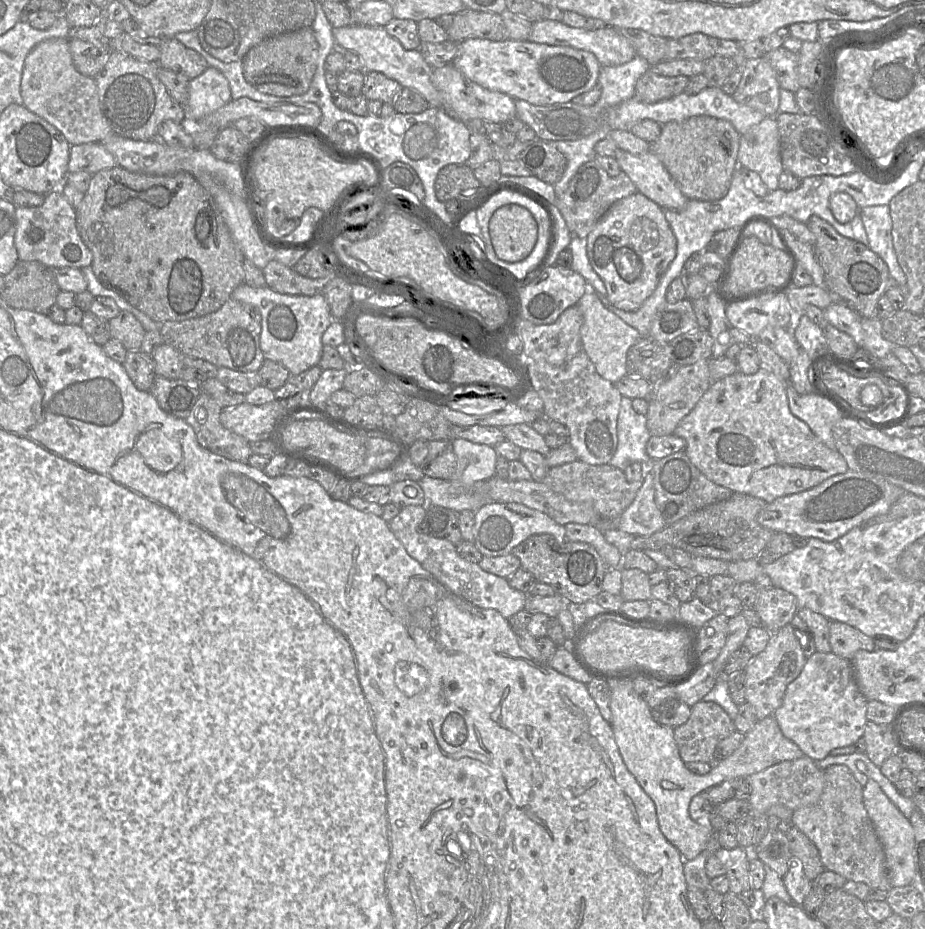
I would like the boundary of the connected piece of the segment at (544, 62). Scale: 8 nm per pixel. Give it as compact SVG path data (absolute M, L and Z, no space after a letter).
M469 38L458 43L457 56L452 65L468 80L486 89L507 94L536 106L570 102L574 97L590 91L597 84L602 67L593 53L571 46L549 45L530 40L482 38Z

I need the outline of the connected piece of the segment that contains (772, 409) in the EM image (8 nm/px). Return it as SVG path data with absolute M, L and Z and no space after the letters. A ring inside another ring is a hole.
M760 367L754 374L735 372L732 375L713 381L700 400L677 425L673 434L686 441L685 454L693 465L704 474L710 481L717 485L730 489L733 493L742 493L752 497L760 498L767 504L779 497L788 496L811 489L827 478L845 473L849 468L843 456L836 450L828 448L809 428L809 426L794 416L789 408L787 398L787 382L779 379L771 370Z

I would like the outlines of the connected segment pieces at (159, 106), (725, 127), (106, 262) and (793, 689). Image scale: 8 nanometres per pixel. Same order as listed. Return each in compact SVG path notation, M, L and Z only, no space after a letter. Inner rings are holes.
M111 51L103 68L93 77L100 109L113 133L136 141L157 139L162 122L188 123L184 107L168 93L157 77L158 62L138 60L124 52Z
M706 115L663 124L659 138L651 144L680 191L689 200L713 201L723 198L738 167L740 134L723 119Z
M118 165L102 169L91 175L89 186L79 206L75 209L78 233L92 252L91 269L100 284L116 292L130 305L143 312L158 324L170 321L183 321L198 318L217 311L229 298L232 292L244 282L244 255L234 241L213 198L188 172L177 172L169 175L150 175L132 172Z
M831 651L815 652L806 659L799 676L788 684L782 705L775 710L773 717L783 735L795 743L803 754L814 761L823 760L831 750L854 745L863 735L867 723L868 700L860 692L855 680L850 660L843 659Z

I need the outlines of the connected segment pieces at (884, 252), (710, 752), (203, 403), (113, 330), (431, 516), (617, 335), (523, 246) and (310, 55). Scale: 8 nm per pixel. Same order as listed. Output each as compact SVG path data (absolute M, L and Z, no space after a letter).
M888 205L868 206L859 209L867 237L868 247L886 263L889 275L898 285L907 283L892 242L892 219Z
M699 701L691 707L688 720L674 728L674 739L684 763L715 763L714 752L718 743L736 731L734 723L725 710L715 702Z
M201 392L185 420L193 428L201 447L229 460L248 463L248 459L252 455L250 443L221 424L220 414L222 410L220 405L211 396Z
M121 311L108 321L111 339L119 341L127 351L140 351L146 330L128 311Z
M426 505L420 531L431 537L448 540L454 545L463 540L459 527L459 513L445 507Z
M589 288L585 292L576 306L582 315L580 336L583 350L587 353L601 377L612 383L620 381L627 375L627 352L641 337L640 333L608 310L593 288Z
M507 204L498 208L489 220L488 229L495 254L509 263L524 260L537 242L537 223L520 205Z
M311 27L281 33L253 46L242 58L245 80L261 93L291 97L306 93L317 69L319 44Z

